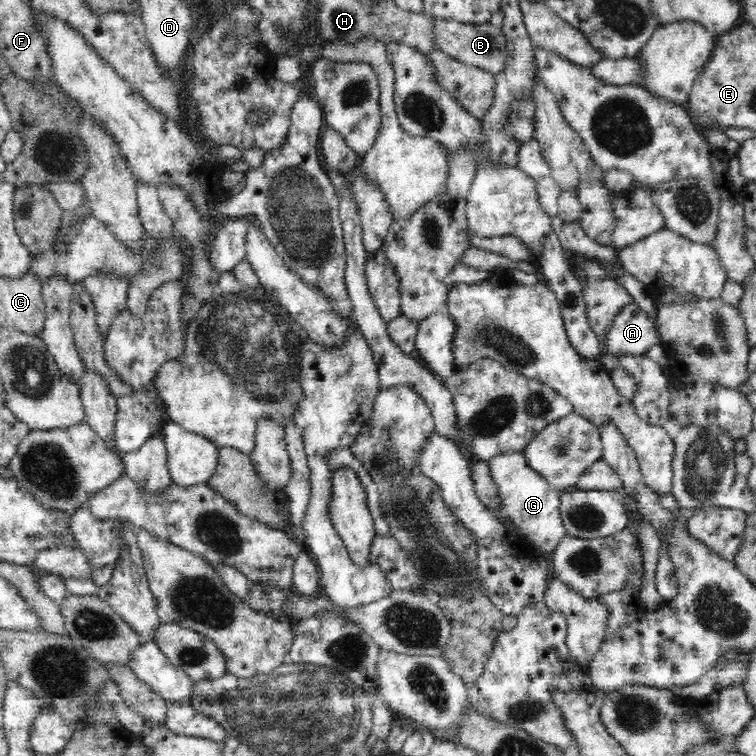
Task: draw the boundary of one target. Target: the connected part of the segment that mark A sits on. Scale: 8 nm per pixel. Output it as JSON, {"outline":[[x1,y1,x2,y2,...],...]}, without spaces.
{"outline":[[632,302,614,317,606,338,603,338,601,352,615,357,644,355,651,346,662,346,658,332,656,318,640,311,640,307]]}

